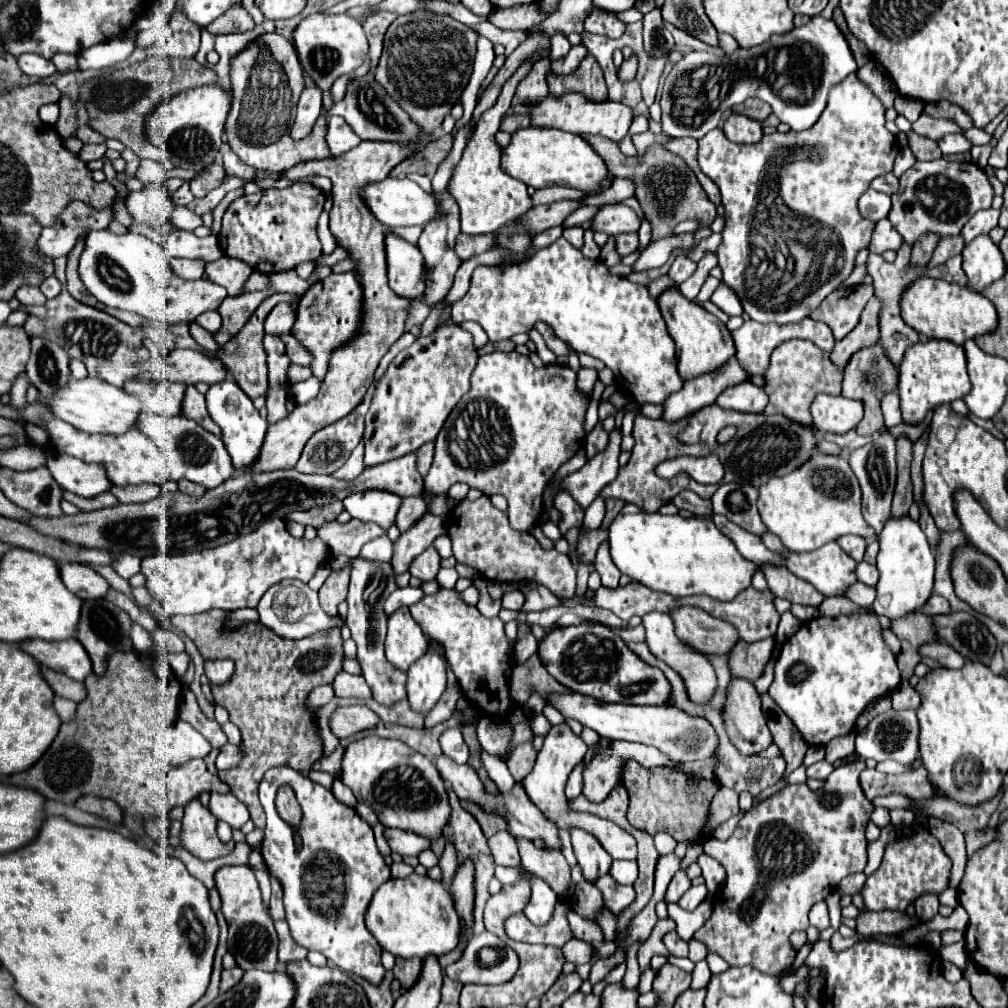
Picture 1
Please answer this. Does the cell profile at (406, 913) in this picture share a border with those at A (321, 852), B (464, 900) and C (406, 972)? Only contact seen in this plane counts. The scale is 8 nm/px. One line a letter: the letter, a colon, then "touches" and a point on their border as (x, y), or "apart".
A: touches (367, 910)
B: touches (453, 902)
C: touches (410, 957)

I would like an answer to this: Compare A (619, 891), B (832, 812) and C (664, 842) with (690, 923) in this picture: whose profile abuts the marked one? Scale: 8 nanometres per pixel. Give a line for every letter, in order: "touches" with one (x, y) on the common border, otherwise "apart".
A: apart
B: touches (705, 920)
C: apart

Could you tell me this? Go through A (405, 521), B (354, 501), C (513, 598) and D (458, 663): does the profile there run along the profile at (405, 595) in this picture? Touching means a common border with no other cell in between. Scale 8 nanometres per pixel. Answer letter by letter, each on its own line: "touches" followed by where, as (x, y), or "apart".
A: apart
B: apart
C: apart
D: touches (416, 602)

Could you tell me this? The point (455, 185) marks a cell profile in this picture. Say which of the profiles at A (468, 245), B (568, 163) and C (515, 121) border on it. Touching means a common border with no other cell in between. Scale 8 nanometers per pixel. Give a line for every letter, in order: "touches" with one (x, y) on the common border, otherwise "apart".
A: touches (475, 234)
B: touches (508, 173)
C: touches (502, 121)

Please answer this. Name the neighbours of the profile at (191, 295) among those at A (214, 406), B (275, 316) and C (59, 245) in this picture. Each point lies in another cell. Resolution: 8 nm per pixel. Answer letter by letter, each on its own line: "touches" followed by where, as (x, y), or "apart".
A: apart
B: apart
C: touches (96, 230)

